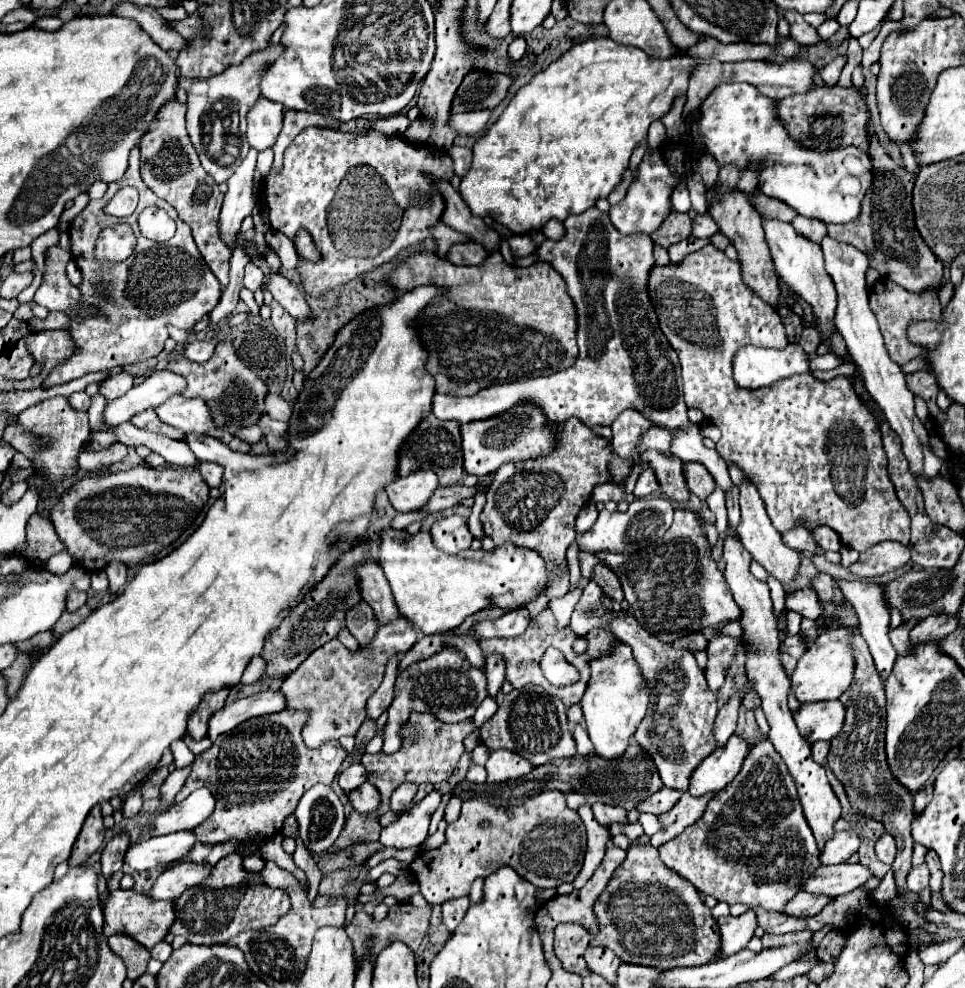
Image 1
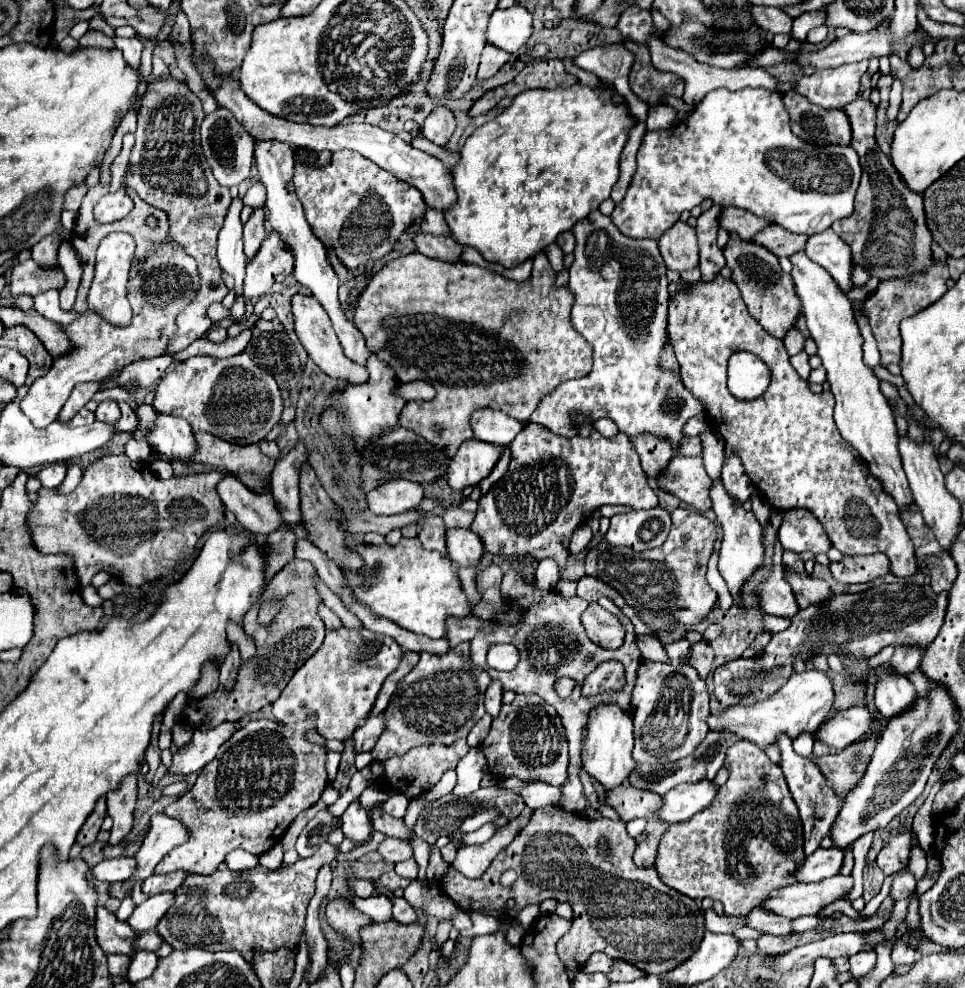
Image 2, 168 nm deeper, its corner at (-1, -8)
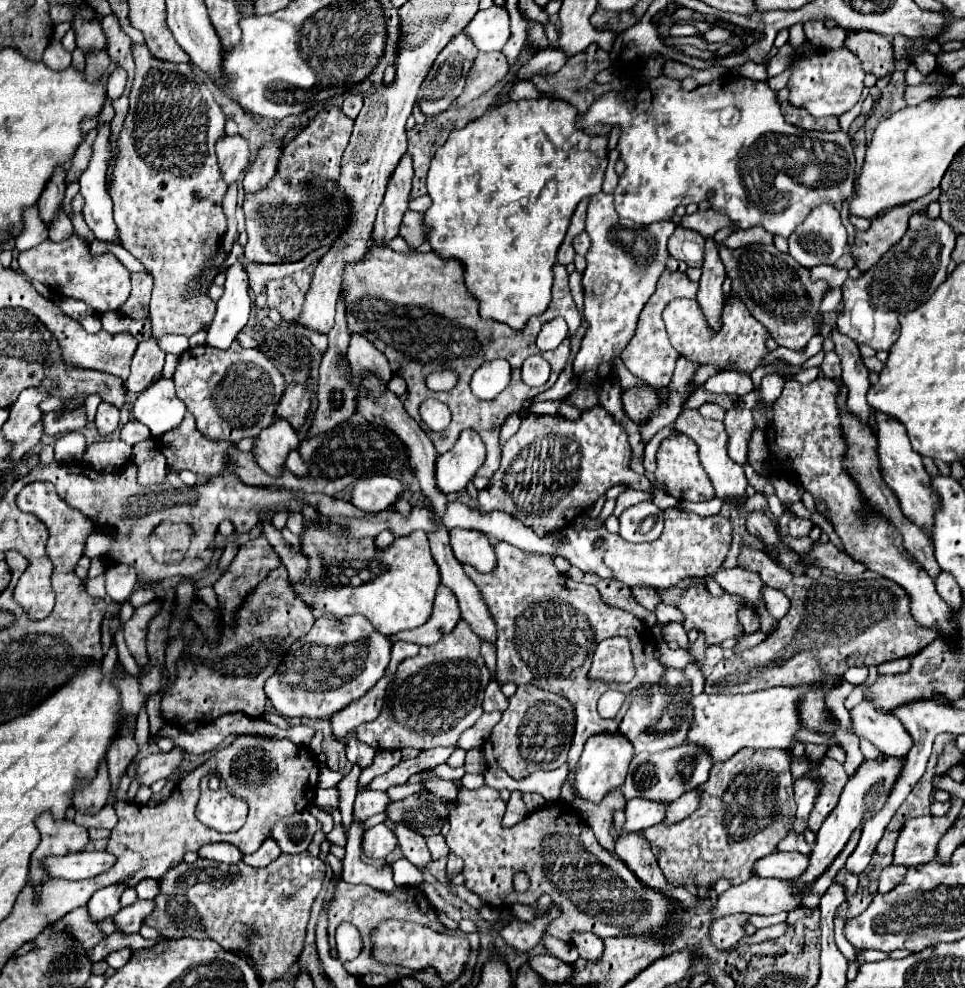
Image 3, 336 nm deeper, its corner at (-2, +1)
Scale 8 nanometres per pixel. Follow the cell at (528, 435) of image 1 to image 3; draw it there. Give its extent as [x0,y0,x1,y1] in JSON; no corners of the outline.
[435,431,485,495]

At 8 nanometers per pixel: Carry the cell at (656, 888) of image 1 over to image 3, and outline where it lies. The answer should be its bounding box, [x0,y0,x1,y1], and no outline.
[447,787,679,943]

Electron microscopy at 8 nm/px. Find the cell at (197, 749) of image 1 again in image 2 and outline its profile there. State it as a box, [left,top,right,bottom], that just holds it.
[172,722,193,748]

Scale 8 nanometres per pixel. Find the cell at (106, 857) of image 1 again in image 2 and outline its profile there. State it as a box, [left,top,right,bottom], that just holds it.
[106,776,136,846]

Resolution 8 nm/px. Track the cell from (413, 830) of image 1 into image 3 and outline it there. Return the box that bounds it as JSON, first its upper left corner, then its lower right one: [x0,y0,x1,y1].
[361,823,397,859]

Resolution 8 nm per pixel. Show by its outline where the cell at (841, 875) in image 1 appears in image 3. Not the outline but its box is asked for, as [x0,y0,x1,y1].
[711,879,805,919]

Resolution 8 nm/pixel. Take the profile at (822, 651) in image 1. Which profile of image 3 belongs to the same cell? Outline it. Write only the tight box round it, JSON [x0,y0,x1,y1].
[685,687,811,763]

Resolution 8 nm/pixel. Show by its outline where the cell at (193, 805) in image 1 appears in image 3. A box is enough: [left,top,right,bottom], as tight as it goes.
[87,887,125,923]

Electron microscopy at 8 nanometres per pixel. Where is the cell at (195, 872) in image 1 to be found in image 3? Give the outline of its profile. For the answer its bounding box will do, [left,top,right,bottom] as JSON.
[113,901,153,935]

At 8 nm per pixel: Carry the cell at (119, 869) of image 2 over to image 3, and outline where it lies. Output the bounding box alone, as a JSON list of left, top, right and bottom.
[41,851,113,879]

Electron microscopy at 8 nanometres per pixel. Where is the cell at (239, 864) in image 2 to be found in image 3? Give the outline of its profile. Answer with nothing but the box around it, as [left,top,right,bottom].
[197,843,243,863]

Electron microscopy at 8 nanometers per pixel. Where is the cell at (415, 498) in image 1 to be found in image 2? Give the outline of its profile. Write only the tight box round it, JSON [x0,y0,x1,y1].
[366,480,424,514]

